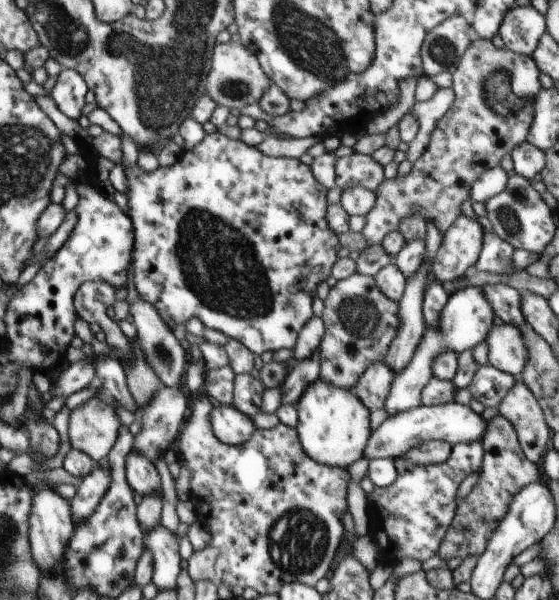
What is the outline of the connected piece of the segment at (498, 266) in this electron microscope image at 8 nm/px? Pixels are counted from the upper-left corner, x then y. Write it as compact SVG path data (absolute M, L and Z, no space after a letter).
M484 228L485 235L483 238L482 252L480 253L478 262L475 264L474 268L477 271L486 271L500 275L511 274L513 271L512 259L515 249L512 248L510 243L499 239L498 235L495 235L495 233L486 232L486 230L487 228Z

